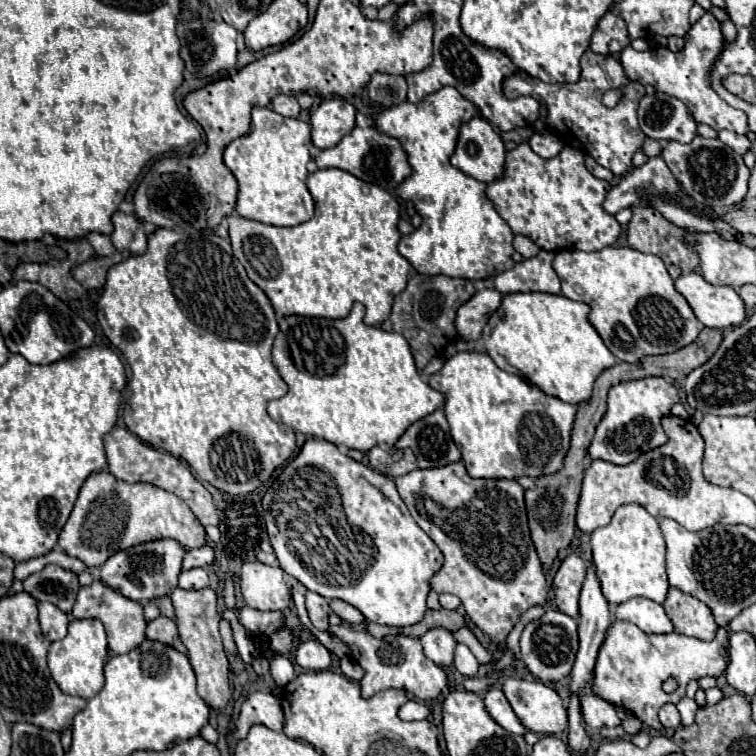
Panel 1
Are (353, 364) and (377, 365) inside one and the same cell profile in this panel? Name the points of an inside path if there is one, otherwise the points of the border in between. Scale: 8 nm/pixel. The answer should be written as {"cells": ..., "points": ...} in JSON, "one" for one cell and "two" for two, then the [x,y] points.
{"cells":"one","points":[[365,372]]}

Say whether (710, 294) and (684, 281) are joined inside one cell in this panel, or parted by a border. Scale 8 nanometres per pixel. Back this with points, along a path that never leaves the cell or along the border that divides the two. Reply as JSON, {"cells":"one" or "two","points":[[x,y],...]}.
{"cells":"one","points":[[697,283]]}

